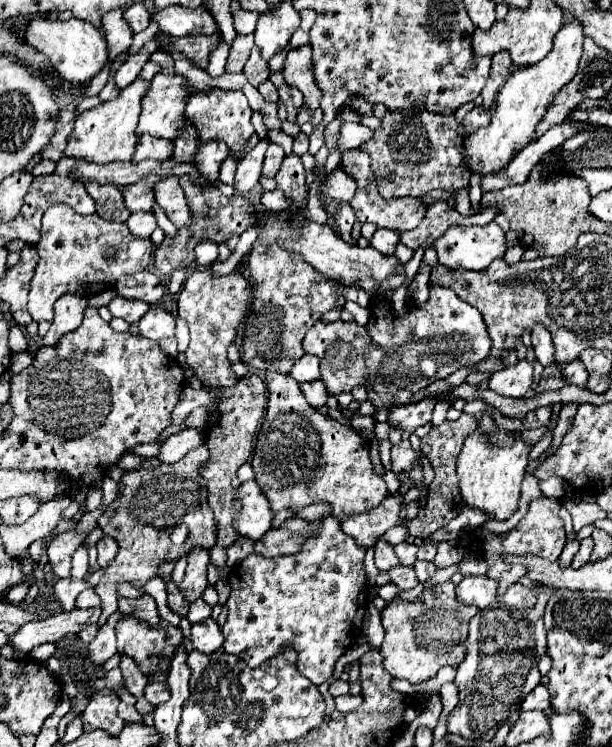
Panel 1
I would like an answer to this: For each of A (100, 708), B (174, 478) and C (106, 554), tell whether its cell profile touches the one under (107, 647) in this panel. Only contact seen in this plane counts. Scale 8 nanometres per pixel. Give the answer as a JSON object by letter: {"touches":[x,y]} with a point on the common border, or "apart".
{"A":"apart","B":{"touches":[107,618]},"C":"apart"}

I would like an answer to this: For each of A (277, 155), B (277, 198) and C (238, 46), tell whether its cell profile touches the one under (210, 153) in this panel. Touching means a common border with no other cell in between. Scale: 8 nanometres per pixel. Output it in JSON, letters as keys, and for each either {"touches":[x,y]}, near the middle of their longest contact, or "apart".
{"A":"apart","B":"apart","C":"apart"}

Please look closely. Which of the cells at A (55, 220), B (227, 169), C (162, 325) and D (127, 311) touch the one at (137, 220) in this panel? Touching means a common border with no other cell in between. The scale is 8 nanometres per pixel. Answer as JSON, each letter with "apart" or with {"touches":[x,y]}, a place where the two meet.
{"A":{"touches":[133,233]},"B":"apart","C":"apart","D":"apart"}

